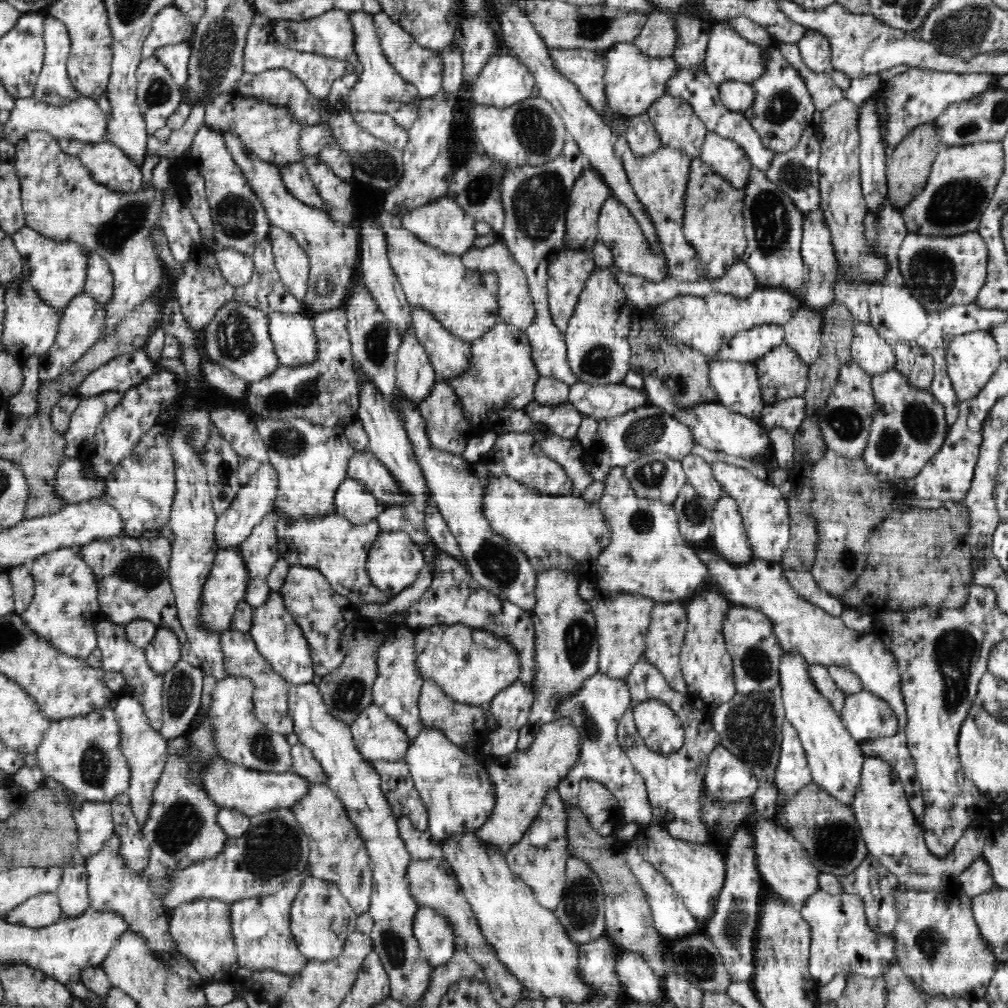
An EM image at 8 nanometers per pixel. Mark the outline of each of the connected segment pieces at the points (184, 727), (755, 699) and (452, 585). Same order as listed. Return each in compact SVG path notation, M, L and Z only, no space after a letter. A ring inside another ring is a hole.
M183 660L163 675L163 724L159 733L166 741L192 730L200 710L205 676L201 667Z
M780 686L772 691L756 692L752 695L734 695L728 702L718 706L709 722L713 730L720 735L721 743L734 756L746 761L757 777L759 786L753 798L753 806L760 818L775 818L779 805L779 790L775 784L775 771L781 751L782 725L785 720L785 708Z
M438 550L435 552L433 560L433 580L427 591L411 604L407 614L406 627L413 631L420 628L432 627L438 624L464 624L475 630L484 630L497 638L507 640L516 652L519 659L519 680L527 686L530 691L536 679L536 636L534 621L532 621L530 611L512 604L512 601L500 602L500 597L486 590L480 590L480 584L470 572L454 560L450 554Z

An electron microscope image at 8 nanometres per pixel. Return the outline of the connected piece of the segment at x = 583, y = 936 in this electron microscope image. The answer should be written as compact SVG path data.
M572 857L566 864L566 884L560 905L554 911L559 922L566 928L568 937L577 944L586 944L605 934L605 909L603 886L598 875L583 860Z

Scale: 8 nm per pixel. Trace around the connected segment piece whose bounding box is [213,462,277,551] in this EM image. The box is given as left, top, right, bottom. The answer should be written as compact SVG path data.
M260 463L245 485L240 487L234 500L229 504L225 511L217 516L214 530L214 539L218 551L224 551L224 548L238 549L250 536L254 527L262 522L263 518L275 509L275 500L277 493L277 473L272 463Z

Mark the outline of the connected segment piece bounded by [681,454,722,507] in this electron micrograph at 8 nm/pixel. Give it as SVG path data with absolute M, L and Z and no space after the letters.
M688 454L681 458L682 468L686 473L687 482L707 501L710 507L722 498L721 484L713 478L711 468L702 458Z

